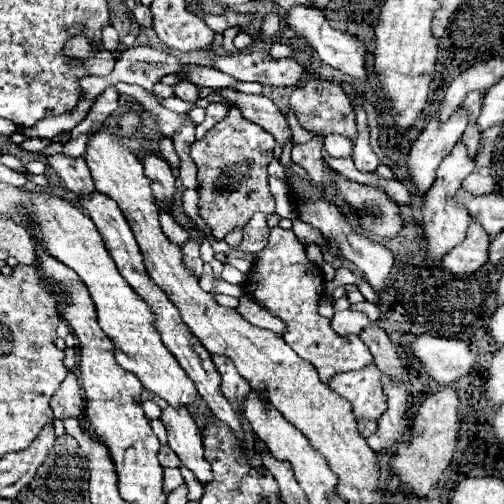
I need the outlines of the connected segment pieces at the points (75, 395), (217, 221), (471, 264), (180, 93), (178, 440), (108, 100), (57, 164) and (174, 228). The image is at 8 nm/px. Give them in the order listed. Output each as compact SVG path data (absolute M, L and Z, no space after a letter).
M70 372L70 376L60 384L58 392L52 396L52 412L54 418L66 420L66 418L82 418L84 414L84 398L80 392L80 384L76 374Z
M230 108L222 122L218 122L202 140L194 142L192 160L198 164L198 180L202 180L202 188L198 188L200 214L212 228L214 238L222 240L234 226L244 228L258 210L274 212L274 196L266 172L274 146L274 138L246 120L238 108Z
M470 222L464 240L444 256L442 260L444 270L454 274L476 272L488 262L490 240L492 238L486 234L486 230L478 222Z
M188 80L186 82L180 82L174 86L174 94L186 102L196 102L200 98L200 88L196 84L190 84Z
M164 408L162 414L164 416L160 416L160 420L168 432L168 446L176 452L182 466L192 470L202 486L212 482L212 470L204 458L202 434L190 412L186 408Z
M110 86L104 94L100 94L96 98L96 102L92 104L88 116L71 130L71 138L77 138L84 132L92 132L92 130L100 130L100 126L106 122L106 118L110 114L116 114L118 112L118 92Z
M56 154L48 158L48 164L58 172L66 188L76 196L82 198L94 192L94 182L84 158L66 158L62 154Z
M162 212L162 214L160 214L160 222L162 222L162 230L164 230L164 234L166 234L174 244L184 246L184 244L188 242L188 238L190 238L188 230L182 228L182 226L180 226L168 212Z

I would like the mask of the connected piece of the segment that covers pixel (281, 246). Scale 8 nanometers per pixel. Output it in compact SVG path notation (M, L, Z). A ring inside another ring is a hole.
M280 226L270 230L270 240L266 244L266 248L262 248L262 252L256 256L256 262L248 274L248 288L246 292L258 302L262 304L266 310L270 310L274 316L282 318L286 322L288 332L284 334L286 344L304 360L308 360L316 370L318 376L324 384L328 384L332 380L334 374L342 372L342 370L360 370L368 364L368 352L354 352L354 338L338 338L338 334L330 328L330 322L322 322L322 316L318 314L318 302L323 295L324 277L320 268L310 262L306 258L306 250L304 246L296 240L292 230L282 230Z

